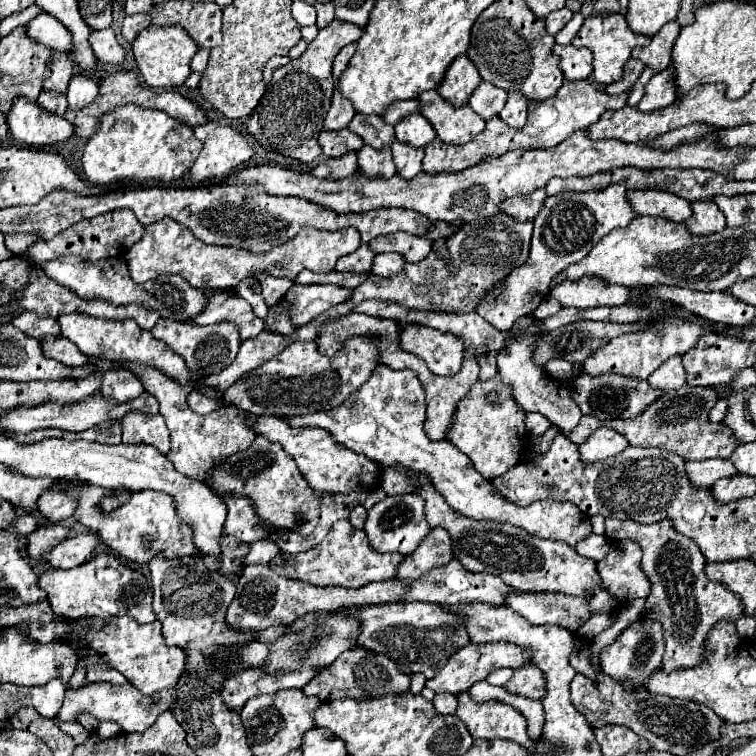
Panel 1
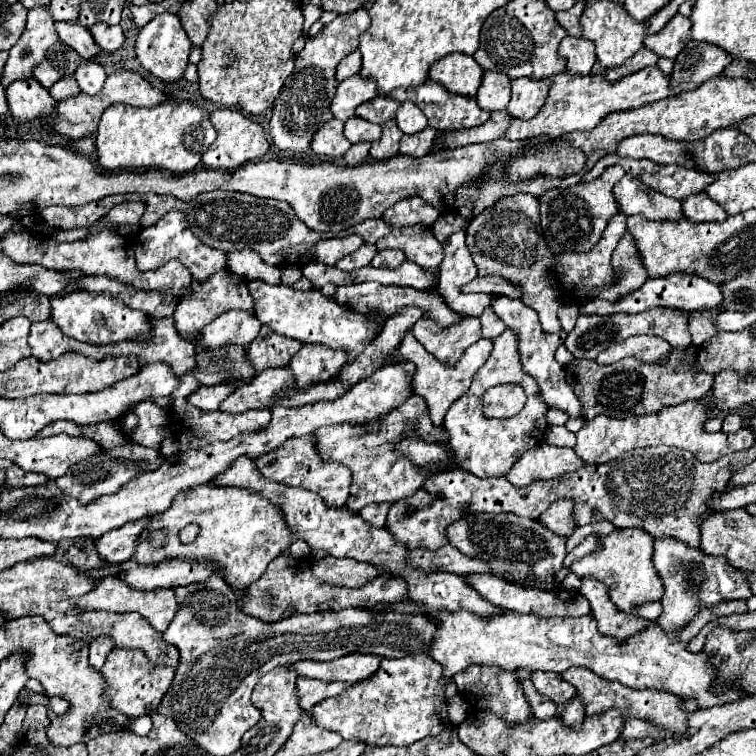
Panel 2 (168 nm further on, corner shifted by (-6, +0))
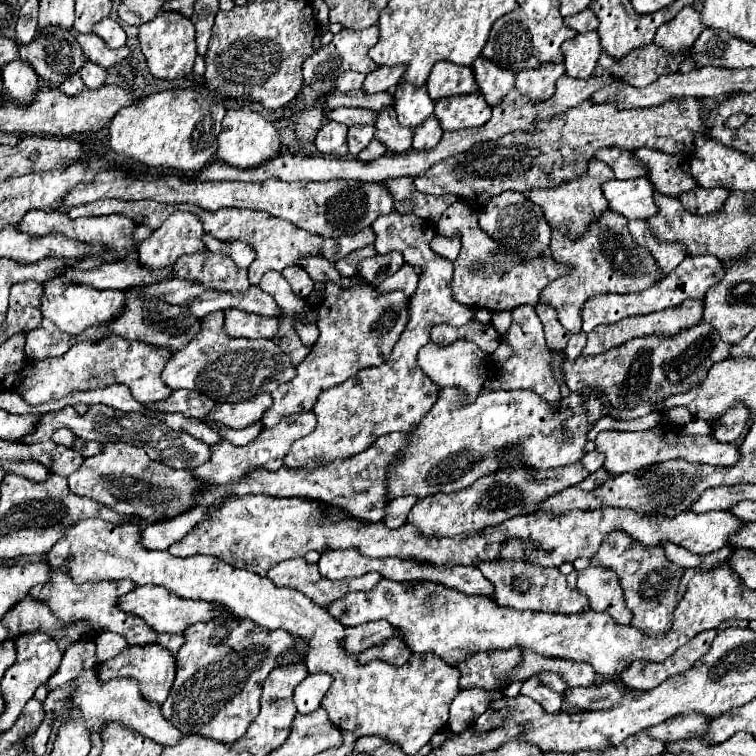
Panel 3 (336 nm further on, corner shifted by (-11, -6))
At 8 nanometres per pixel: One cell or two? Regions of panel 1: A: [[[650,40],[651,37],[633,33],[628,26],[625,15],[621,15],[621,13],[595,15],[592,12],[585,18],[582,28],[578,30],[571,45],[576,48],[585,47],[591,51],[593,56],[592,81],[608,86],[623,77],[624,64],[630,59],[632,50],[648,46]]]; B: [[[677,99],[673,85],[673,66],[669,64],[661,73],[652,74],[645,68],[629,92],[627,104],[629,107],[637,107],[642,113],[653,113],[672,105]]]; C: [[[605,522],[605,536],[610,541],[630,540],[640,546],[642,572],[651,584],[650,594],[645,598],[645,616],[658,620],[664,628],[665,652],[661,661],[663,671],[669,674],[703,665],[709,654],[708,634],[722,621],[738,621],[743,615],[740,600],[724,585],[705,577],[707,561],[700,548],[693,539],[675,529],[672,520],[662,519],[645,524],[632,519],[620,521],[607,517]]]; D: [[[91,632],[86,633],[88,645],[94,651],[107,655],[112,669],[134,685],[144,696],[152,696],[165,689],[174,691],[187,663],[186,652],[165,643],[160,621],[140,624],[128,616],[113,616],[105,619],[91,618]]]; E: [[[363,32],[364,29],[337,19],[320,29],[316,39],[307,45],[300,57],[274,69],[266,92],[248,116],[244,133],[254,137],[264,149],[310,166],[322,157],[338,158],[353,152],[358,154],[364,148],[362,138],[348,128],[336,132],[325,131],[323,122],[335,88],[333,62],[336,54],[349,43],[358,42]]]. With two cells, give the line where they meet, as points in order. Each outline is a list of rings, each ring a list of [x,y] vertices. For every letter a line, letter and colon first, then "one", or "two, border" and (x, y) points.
A: one
B: two, border (653, 74), (647, 81), (637, 106)
C: one
D: one
E: two, border (323, 130), (318, 135), (318, 142), (323, 156)

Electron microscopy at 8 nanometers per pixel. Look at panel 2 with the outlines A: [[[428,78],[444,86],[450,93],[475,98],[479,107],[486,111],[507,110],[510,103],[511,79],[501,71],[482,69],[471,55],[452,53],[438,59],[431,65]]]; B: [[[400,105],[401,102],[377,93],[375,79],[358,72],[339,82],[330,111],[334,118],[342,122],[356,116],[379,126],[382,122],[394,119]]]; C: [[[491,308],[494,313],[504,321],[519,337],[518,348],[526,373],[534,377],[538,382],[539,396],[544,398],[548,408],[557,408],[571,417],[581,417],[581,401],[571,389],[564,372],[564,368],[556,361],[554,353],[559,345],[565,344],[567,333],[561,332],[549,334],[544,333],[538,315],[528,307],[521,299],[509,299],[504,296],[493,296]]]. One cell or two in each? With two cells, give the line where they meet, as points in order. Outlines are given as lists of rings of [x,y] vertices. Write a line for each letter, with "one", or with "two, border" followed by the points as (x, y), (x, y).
A: two, border (485, 70), (481, 75), (475, 97)
B: two, border (379, 94), (364, 101), (353, 112), (354, 115)
C: one

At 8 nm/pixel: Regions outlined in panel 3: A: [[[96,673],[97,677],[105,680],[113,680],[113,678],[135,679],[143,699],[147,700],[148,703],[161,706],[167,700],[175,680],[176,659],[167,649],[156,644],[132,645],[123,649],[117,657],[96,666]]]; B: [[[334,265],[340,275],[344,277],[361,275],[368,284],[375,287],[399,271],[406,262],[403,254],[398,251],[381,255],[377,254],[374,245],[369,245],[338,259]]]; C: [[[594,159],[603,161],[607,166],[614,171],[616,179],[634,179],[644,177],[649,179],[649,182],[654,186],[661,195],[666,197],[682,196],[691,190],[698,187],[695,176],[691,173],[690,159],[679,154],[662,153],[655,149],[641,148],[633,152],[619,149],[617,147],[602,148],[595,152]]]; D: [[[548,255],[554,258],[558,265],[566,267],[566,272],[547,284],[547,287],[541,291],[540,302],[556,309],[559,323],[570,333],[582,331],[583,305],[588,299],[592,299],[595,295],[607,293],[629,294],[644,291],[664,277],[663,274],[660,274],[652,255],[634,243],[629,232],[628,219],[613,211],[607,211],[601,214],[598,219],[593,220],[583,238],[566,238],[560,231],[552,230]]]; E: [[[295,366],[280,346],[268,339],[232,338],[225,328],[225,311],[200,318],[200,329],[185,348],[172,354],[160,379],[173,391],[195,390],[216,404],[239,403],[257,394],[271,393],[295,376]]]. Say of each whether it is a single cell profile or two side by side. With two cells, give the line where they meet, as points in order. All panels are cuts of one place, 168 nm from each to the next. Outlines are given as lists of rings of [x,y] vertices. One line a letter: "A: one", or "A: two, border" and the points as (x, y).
A: one
B: two, border (376, 254), (365, 258), (357, 266), (358, 274)
C: two, border (632, 152), (632, 157), (643, 168), (646, 177)
D: one
E: one

